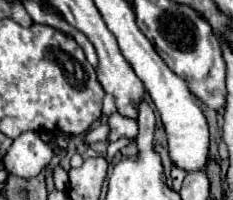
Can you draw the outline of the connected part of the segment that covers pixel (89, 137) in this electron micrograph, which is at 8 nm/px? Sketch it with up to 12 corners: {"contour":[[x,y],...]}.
{"contour":[[106,121],[92,127],[86,135],[86,143],[106,141],[110,125]]}

